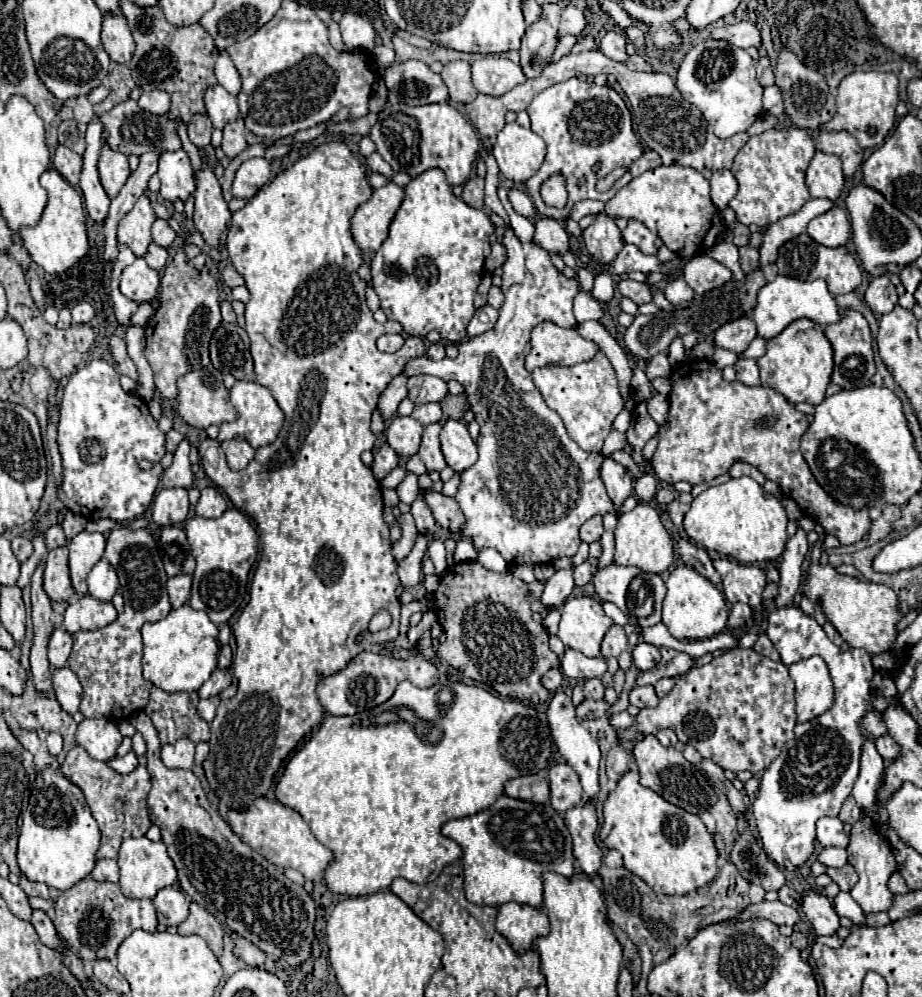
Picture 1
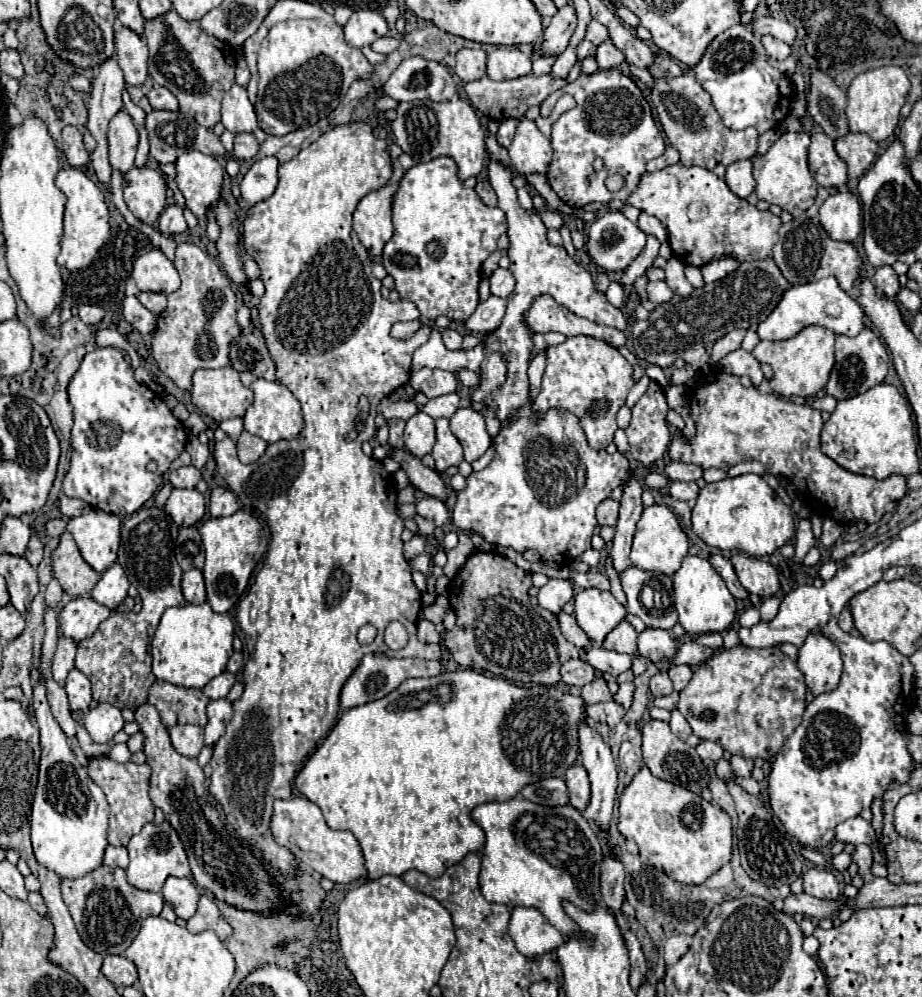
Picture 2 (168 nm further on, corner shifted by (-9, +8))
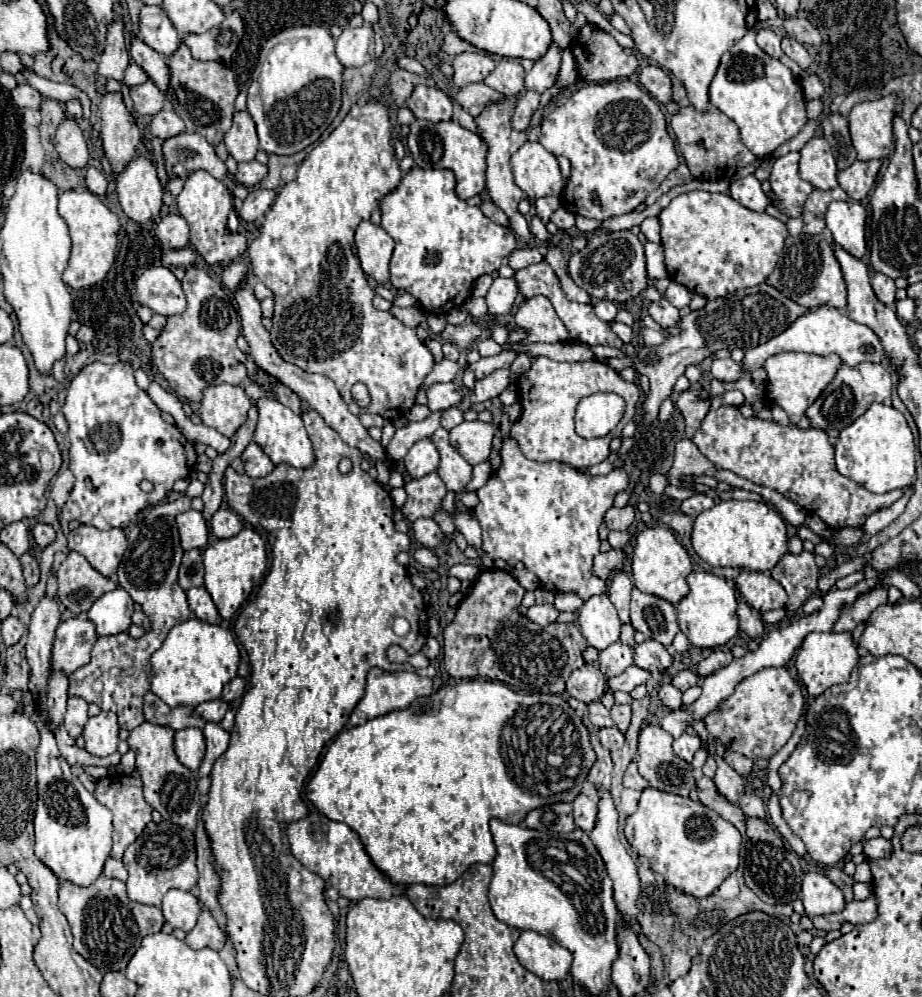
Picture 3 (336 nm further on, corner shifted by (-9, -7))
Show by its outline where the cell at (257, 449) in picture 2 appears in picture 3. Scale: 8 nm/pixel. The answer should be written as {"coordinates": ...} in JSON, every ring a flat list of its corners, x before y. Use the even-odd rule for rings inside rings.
{"coordinates":[[251,442,245,452,241,454,241,460,245,464,245,474,249,478,261,478,261,476,267,476,275,466,273,462,269,460,269,456,255,444]]}

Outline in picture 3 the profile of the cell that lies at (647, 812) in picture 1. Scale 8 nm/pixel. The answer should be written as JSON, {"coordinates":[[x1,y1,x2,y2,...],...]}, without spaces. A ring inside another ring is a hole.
{"coordinates":[[651,786,641,792,637,812,627,818,625,838,639,856,649,860,653,872,661,874,667,884,695,898,713,894,739,866,741,834,733,824,701,802,667,794]]}

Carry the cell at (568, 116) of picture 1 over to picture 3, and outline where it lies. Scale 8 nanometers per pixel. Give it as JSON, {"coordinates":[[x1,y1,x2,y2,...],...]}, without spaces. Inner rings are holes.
{"coordinates":[[611,80,605,84,585,84,581,86,565,104,549,112,541,122,541,136,539,142,553,154,567,156,571,162,571,176,563,188,561,194,561,206,569,210,575,216,605,220,609,216,619,216,633,212,651,190,655,190,679,164,673,138,667,134,667,122,657,106,657,102,651,98,649,92,639,88,637,84,625,80],[593,192,599,196,601,206,597,206,591,196]]}

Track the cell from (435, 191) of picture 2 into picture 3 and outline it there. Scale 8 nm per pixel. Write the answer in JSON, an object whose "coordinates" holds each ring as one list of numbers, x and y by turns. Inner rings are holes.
{"coordinates":[[411,168,399,182,399,186,387,194,383,200,381,200,381,226,385,228,385,232,395,240,395,250,393,250,393,258,391,258,391,266,389,266,389,272,391,272,391,284,393,288,397,290,405,290,407,294,411,294,427,312,431,314,447,314,451,312,453,308,459,308,469,296,471,296,471,288,473,288,473,282,483,276,483,274,491,274,495,270,499,270,501,262,517,248,517,240,515,240,515,234,509,226,499,226,495,222,491,222,489,218,483,216,481,208,479,206,469,206,465,200,461,200,457,194,455,194,455,176,451,170,423,170,423,168]]}

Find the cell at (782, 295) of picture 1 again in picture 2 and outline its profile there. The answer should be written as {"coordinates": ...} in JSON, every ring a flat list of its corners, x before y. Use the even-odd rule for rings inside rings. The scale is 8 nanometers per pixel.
{"coordinates":[[825,277,815,283,805,283,805,285,795,285,791,287,779,305,773,309,773,313,757,327,759,339,769,339,769,341,785,341,795,337,799,329,805,329,807,325,819,325,825,329,831,329,837,335,847,335,855,337,863,331,865,327,865,313,859,307,855,299,851,299,837,283,835,277]]}

